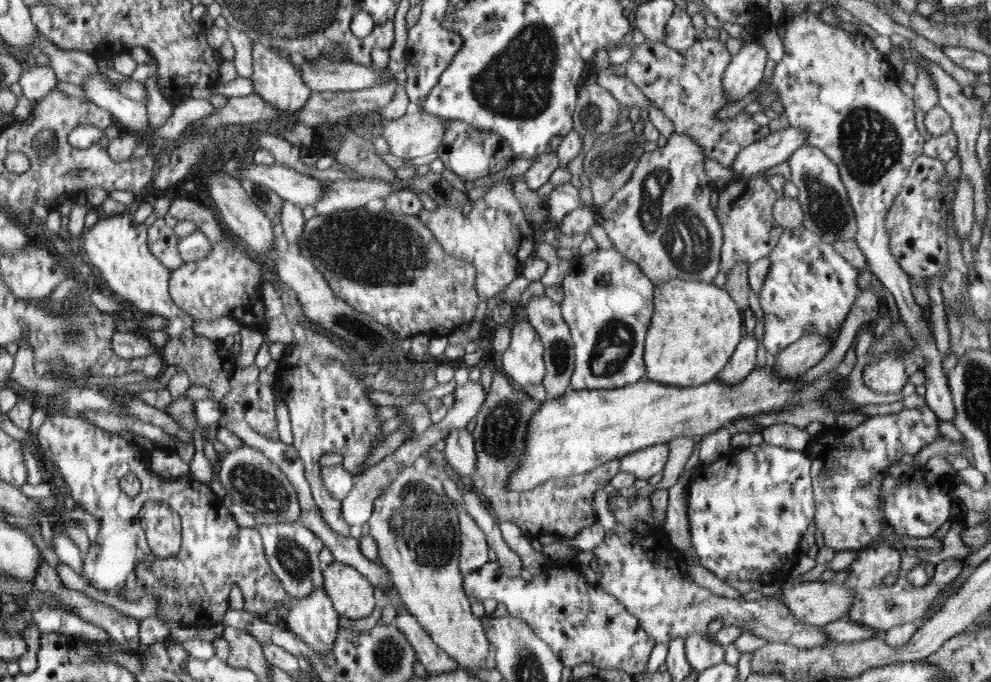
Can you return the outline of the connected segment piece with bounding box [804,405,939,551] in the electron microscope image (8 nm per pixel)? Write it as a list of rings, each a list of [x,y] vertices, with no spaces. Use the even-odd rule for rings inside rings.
[[[919,406],[913,409],[904,408],[897,414],[875,415],[867,417],[854,430],[842,430],[835,424],[809,440],[805,454],[811,461],[811,482],[815,501],[816,529],[821,530],[826,546],[836,551],[861,550],[876,538],[886,525],[883,510],[877,508],[880,497],[881,483],[884,477],[889,476],[888,469],[896,461],[901,461],[902,455],[914,457],[923,446],[930,445],[937,440],[938,418],[928,406]]]

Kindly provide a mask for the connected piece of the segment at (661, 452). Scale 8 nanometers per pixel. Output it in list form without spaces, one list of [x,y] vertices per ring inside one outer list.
[[[658,444],[628,454],[621,460],[621,472],[632,474],[638,480],[648,481],[666,469],[670,457],[669,445]]]

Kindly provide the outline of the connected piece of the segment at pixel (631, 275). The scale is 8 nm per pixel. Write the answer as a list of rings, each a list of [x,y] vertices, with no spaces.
[[[616,248],[595,249],[584,256],[571,260],[570,272],[561,283],[564,298],[560,308],[574,343],[574,370],[570,376],[570,389],[608,390],[634,385],[644,376],[644,336],[655,313],[655,285],[631,259],[620,254]]]

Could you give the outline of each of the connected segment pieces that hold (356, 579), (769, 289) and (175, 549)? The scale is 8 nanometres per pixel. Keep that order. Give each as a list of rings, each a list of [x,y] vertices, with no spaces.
[[[332,562],[323,571],[323,586],[340,616],[350,620],[366,618],[374,612],[374,588],[354,567]]]
[[[805,227],[785,229],[780,236],[780,241],[768,257],[770,257],[770,270],[764,278],[764,285],[759,294],[760,306],[764,312],[763,344],[766,354],[772,358],[782,353],[788,346],[799,341],[804,334],[818,334],[822,338],[835,338],[836,340],[861,290],[857,283],[859,270],[836,252],[832,244]]]
[[[155,502],[140,513],[147,542],[160,558],[176,557],[181,548],[181,518],[165,503]]]

